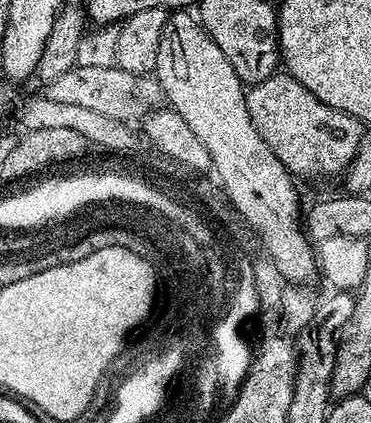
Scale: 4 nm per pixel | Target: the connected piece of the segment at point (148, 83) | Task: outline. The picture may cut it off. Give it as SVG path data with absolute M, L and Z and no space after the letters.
M76 65L46 85L46 95L59 103L74 103L87 110L98 111L125 123L143 118L149 111L155 110L162 101L162 90L155 76L122 71L115 67L90 67Z

